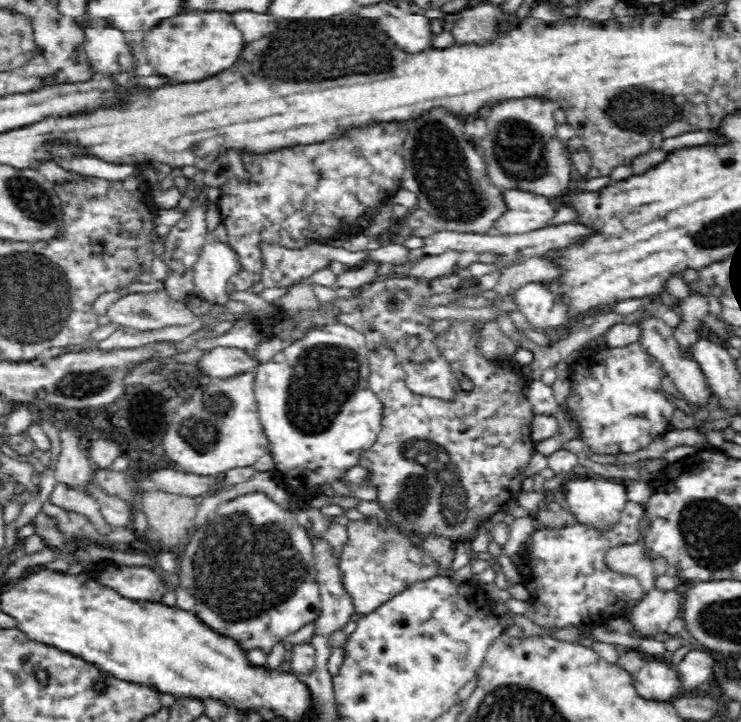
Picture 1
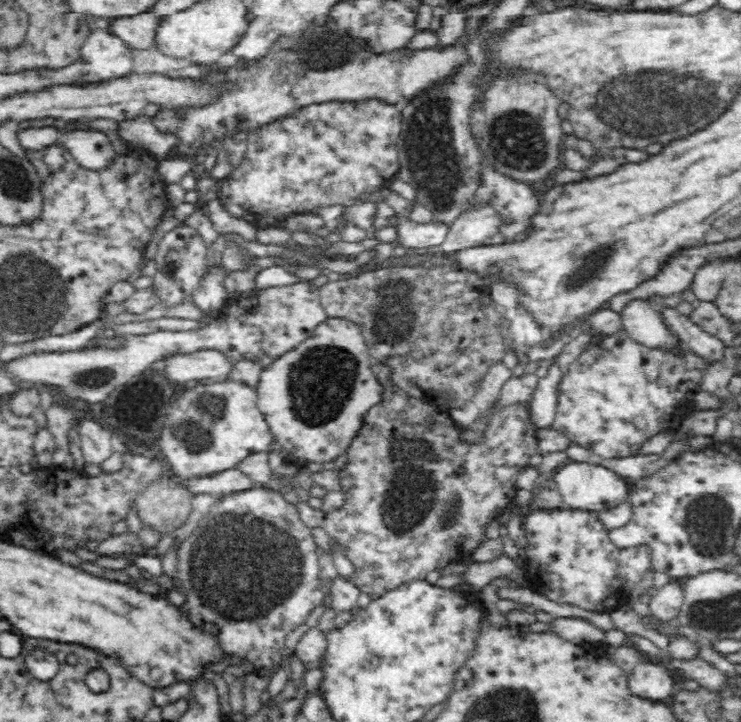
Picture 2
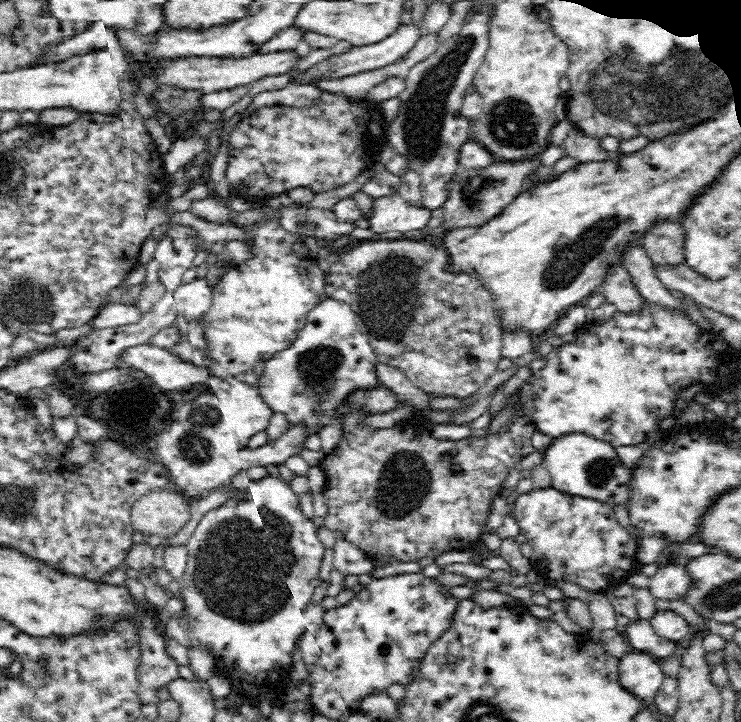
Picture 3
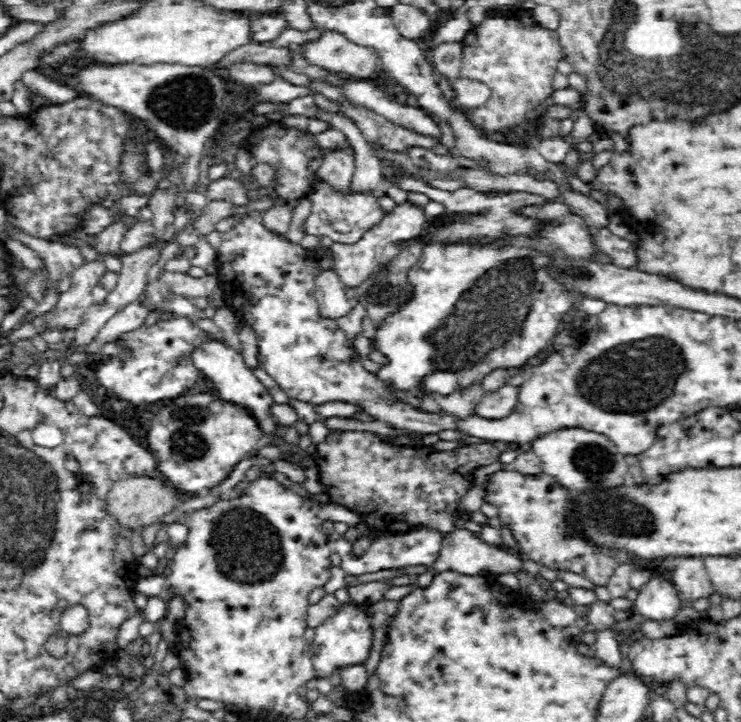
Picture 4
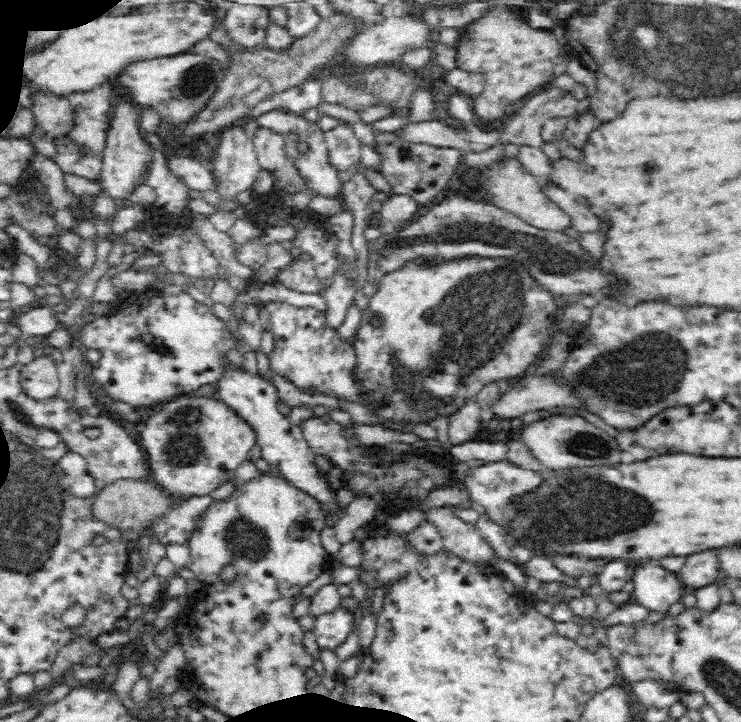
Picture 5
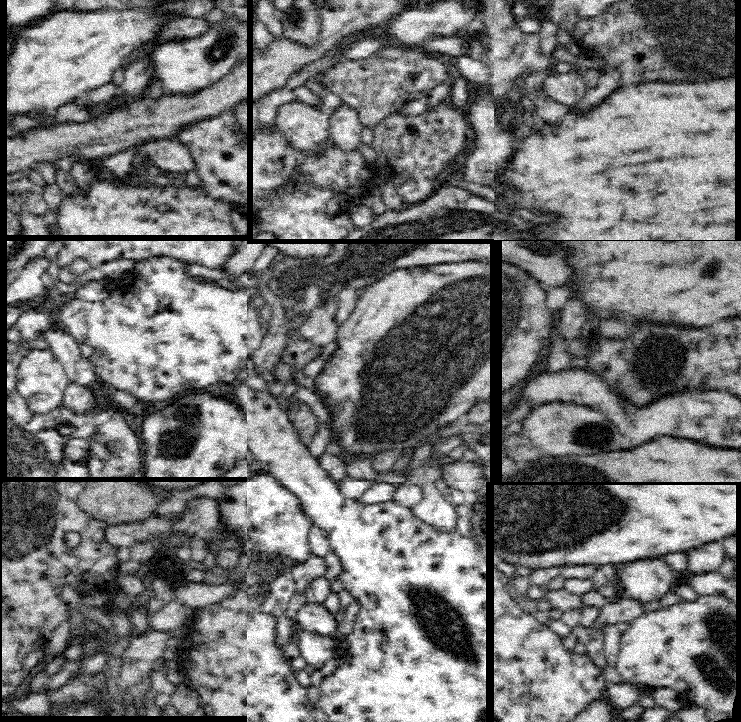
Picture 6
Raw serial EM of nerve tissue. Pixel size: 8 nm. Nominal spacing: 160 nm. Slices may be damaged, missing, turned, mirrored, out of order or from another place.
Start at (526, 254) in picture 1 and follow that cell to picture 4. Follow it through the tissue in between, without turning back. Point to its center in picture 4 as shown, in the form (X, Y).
(345, 218)

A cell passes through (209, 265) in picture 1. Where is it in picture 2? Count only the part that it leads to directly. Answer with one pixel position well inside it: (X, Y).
(210, 295)

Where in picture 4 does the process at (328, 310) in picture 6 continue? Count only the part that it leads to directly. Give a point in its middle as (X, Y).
(355, 263)

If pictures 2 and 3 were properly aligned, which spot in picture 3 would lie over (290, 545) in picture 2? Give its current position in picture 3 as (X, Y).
(287, 536)

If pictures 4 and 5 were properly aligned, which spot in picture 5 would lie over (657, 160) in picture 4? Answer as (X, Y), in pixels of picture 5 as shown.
(657, 160)

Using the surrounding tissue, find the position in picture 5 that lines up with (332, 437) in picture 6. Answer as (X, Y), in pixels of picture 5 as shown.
(336, 434)

